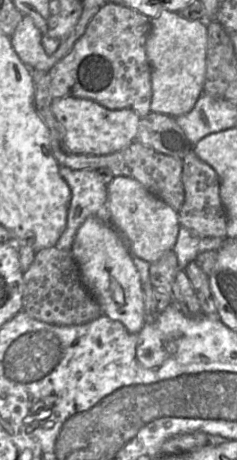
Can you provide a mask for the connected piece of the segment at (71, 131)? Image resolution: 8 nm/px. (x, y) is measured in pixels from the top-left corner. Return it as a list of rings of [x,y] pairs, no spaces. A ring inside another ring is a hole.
[[[57,98],[51,103],[51,110],[64,132],[68,148],[78,154],[107,155],[128,147],[137,140],[141,117],[132,109],[108,109],[86,98]]]

